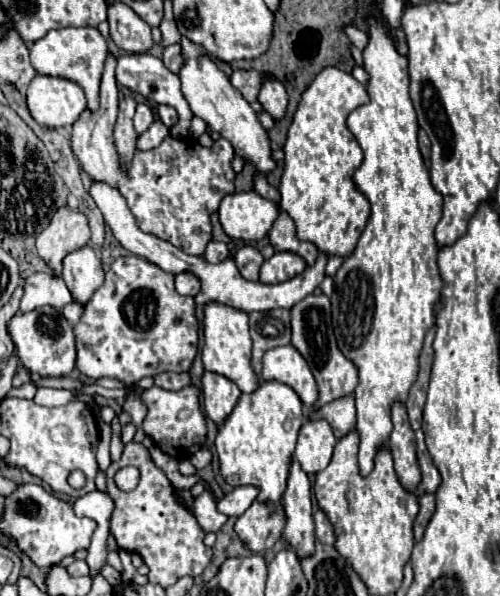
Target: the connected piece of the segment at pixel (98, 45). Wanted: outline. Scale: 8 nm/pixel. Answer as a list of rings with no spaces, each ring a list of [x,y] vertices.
[[[59,28],[59,30],[49,30],[41,40],[29,46],[31,50],[31,62],[33,68],[39,74],[47,76],[63,76],[69,78],[77,84],[83,86],[85,96],[87,96],[87,108],[97,110],[99,102],[99,82],[103,74],[103,62],[107,58],[107,40],[101,36],[97,28]]]

